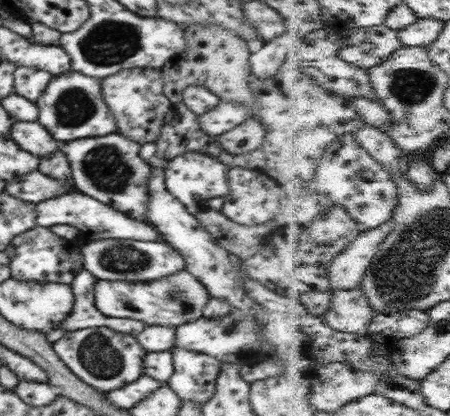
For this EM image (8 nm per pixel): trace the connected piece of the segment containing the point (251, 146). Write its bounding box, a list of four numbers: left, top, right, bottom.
[219,116,265,157]

